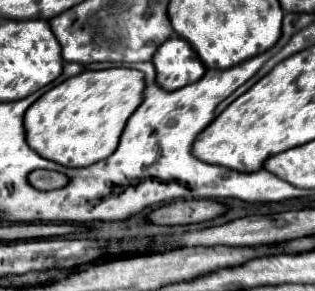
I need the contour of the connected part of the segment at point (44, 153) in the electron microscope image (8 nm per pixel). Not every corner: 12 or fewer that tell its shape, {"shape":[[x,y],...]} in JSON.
{"shape":[[83,71],[25,113],[27,143],[65,167],[107,159],[143,73]]}

